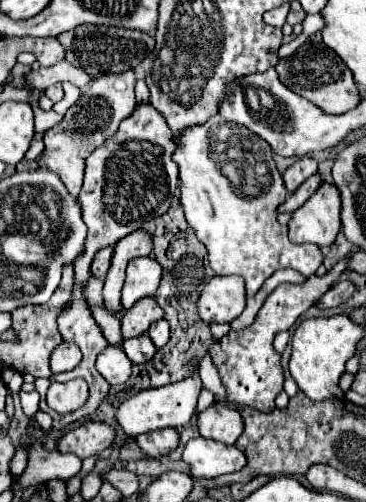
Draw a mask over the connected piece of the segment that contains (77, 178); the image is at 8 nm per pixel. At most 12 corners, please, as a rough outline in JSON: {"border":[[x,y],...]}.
{"border":[[134,70],[98,76],[44,134],[72,196],[84,160],[136,110]]}

